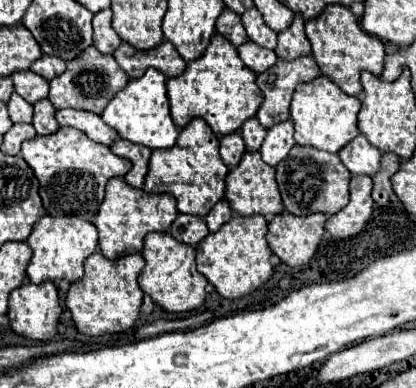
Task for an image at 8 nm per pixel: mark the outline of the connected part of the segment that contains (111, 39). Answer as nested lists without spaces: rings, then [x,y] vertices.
[[[104,8],[100,12],[94,14],[92,20],[92,28],[94,28],[94,46],[104,52],[104,54],[112,54],[118,46],[120,46],[120,36],[112,30],[110,26],[110,18],[112,18],[112,10]]]

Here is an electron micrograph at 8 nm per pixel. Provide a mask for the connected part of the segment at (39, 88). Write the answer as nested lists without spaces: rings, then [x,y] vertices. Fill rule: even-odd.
[[[16,70],[12,74],[14,90],[26,98],[26,102],[34,104],[48,96],[48,80],[40,74],[34,74],[32,70]]]

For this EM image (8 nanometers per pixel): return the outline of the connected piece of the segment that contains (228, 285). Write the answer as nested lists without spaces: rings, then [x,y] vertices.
[[[234,214],[216,234],[208,234],[200,246],[196,246],[198,270],[208,278],[208,282],[224,298],[238,298],[254,292],[272,276],[270,256],[272,250],[266,242],[266,218],[262,214],[240,216]]]

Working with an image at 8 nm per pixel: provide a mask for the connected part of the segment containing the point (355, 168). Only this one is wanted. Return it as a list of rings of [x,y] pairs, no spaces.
[[[358,134],[352,142],[348,142],[348,146],[344,146],[344,150],[340,150],[338,156],[352,174],[374,176],[376,170],[380,168],[382,154],[380,150],[376,150],[376,146],[364,140],[362,134]]]

